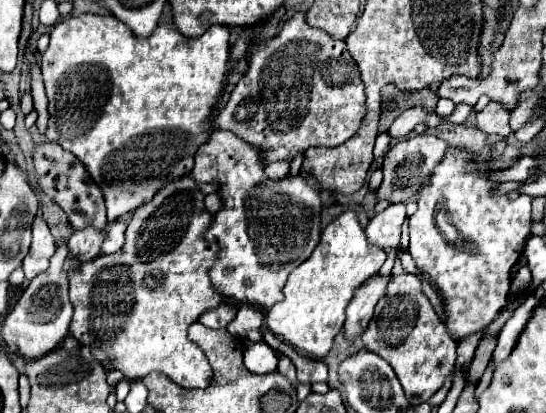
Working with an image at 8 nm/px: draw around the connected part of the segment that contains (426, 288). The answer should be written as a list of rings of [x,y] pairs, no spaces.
[[[416,275],[416,276],[418,277],[418,279],[420,279],[423,293],[428,297],[437,315],[440,317],[442,321],[444,321],[444,316],[442,313],[442,303],[441,303],[441,300],[438,299],[437,293],[426,281],[424,281],[421,278],[421,276],[419,275]]]

